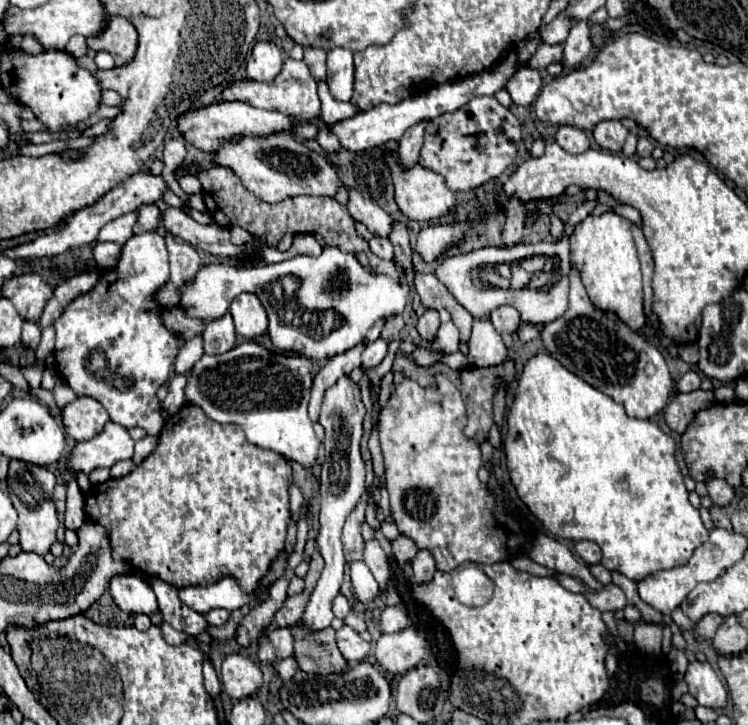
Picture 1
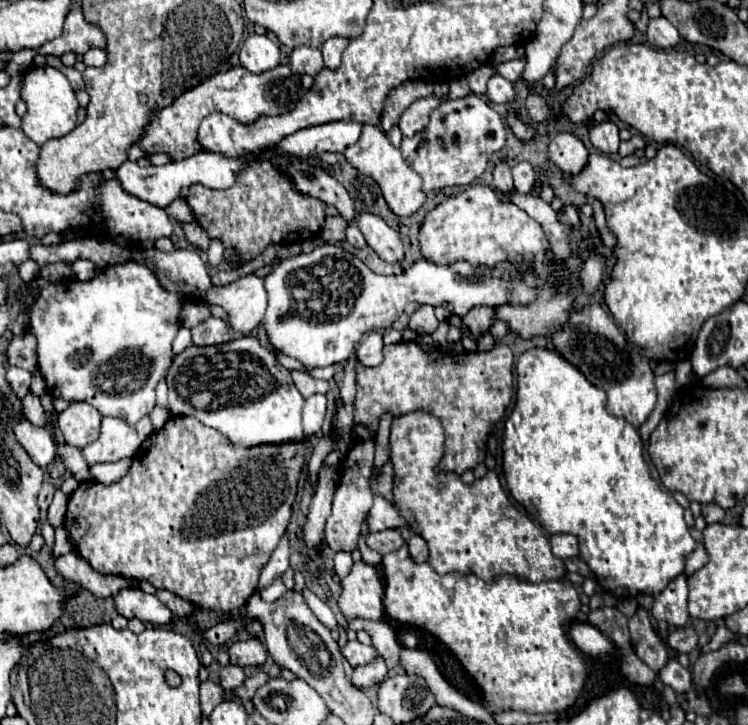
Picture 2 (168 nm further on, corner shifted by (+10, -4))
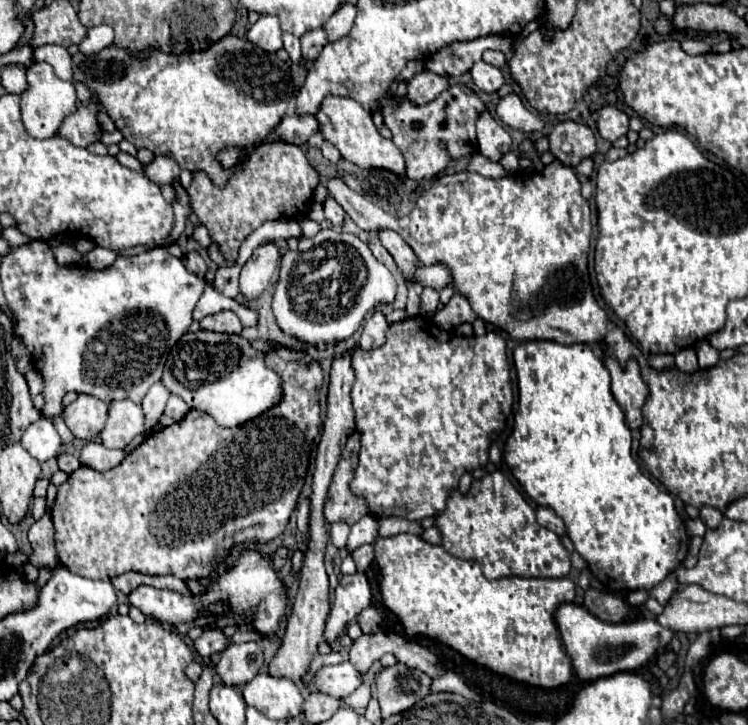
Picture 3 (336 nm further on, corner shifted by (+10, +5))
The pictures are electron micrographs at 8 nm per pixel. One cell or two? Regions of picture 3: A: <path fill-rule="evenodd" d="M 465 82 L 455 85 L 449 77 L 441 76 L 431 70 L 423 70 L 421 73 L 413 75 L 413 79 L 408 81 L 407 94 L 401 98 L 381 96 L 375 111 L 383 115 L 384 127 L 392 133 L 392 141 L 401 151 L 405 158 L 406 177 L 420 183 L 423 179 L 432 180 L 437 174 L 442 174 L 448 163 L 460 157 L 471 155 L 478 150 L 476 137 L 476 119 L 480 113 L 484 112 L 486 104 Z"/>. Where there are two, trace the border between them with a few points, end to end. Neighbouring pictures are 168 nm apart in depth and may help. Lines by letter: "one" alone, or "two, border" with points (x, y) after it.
A: two, border (451, 82), (437, 96), (424, 104), (414, 103), (407, 95)

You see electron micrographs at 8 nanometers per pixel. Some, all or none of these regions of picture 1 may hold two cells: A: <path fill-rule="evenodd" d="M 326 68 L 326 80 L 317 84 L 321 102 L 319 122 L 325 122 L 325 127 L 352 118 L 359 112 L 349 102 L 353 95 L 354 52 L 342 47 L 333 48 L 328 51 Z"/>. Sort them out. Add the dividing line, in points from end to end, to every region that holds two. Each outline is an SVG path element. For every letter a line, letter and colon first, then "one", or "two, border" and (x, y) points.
A: two, border (326, 80), (330, 93), (337, 99), (348, 102)

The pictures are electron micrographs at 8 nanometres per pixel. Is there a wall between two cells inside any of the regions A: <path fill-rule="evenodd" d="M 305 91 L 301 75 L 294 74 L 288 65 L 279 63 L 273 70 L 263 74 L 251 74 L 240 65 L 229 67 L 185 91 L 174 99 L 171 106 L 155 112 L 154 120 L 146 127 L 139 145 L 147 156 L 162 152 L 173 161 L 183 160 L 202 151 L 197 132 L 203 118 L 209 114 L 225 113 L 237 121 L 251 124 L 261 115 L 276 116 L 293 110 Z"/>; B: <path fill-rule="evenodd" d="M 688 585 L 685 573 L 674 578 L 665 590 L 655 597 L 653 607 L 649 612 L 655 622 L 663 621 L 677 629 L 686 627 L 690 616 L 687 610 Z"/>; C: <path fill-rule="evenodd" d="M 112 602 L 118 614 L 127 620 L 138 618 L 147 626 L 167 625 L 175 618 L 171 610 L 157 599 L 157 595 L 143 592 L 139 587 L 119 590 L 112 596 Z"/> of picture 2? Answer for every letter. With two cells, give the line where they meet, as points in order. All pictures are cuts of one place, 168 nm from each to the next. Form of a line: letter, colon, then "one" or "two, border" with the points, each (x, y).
A: one
B: one
C: one

